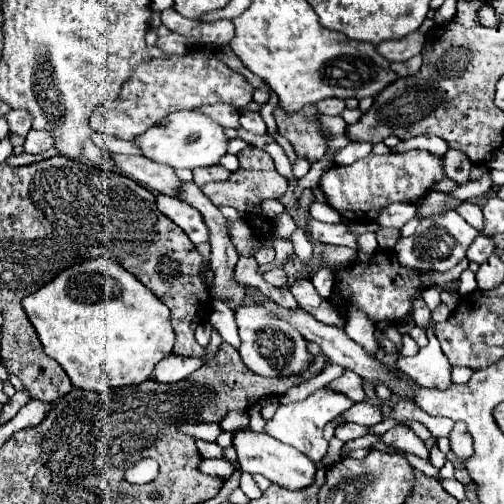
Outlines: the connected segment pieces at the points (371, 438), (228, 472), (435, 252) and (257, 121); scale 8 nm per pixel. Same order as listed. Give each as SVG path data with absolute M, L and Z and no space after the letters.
M366 434L366 436L362 436L362 438L356 438L356 440L350 440L350 442L346 442L344 444L344 448L342 448L342 452L346 452L346 450L352 450L352 448L372 448L374 444L378 444L382 438L378 436L378 434Z
M202 460L200 472L216 474L216 476L222 476L222 478L230 478L234 474L234 466L228 460Z
M448 212L444 216L428 218L426 222L420 224L420 228L412 236L400 238L398 244L394 246L394 252L398 254L398 258L404 266L410 266L410 268L416 268L422 272L426 272L426 270L446 272L446 270L454 268L466 256L466 250L470 248L470 244L474 242L474 238L478 234L480 232L474 226L470 226L460 214Z
M244 112L240 116L240 124L242 124L244 130L248 130L252 134L258 134L258 136L268 134L268 126L264 124L264 120L262 120L262 116L258 112Z

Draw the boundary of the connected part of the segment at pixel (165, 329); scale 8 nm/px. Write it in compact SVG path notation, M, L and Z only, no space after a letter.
M110 258L88 260L64 270L54 282L48 282L38 292L26 296L22 306L38 332L44 352L66 370L76 388L84 390L106 392L110 388L134 386L150 380L154 366L172 352L176 342L168 306Z

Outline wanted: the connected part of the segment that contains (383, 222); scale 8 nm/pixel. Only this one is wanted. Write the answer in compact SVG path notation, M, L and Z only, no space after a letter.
M390 204L386 206L380 216L376 218L376 222L380 226L392 226L392 228L400 228L406 222L410 222L416 214L416 206L414 204Z

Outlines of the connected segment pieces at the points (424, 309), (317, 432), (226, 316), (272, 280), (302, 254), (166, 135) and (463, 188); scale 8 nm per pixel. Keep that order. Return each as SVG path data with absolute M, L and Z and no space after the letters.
M422 298L414 300L413 320L418 327L427 329L431 325L431 311Z
M320 388L314 394L310 394L306 400L298 400L298 402L290 402L290 404L282 404L280 410L274 414L272 420L268 420L264 432L278 438L284 444L294 446L296 450L300 450L302 454L306 454L312 462L320 462L326 456L328 450L328 442L322 438L322 430L328 422L332 422L336 416L340 416L344 410L348 410L350 406L354 406L354 402L340 394L334 392L330 388Z
M214 302L214 310L210 314L210 324L212 328L228 342L232 344L234 348L240 346L240 338L238 338L238 328L236 328L236 322L234 322L234 310L228 308L226 304L222 302Z
M270 268L270 270L266 270L266 272L262 274L262 278L264 278L268 284L280 286L280 288L284 288L284 286L288 284L288 276L286 276L286 272L284 272L282 268Z
M298 224L298 228L296 228L296 232L290 236L290 240L292 240L292 244L294 244L294 254L302 260L302 262L310 262L310 258L312 258L312 242L308 240L308 236L306 236L306 230Z
M182 110L168 114L162 122L152 126L146 134L134 140L146 158L154 162L168 164L172 168L198 168L198 166L216 166L222 156L228 152L228 136L224 134L224 126L214 122L210 116L198 110Z
M484 168L482 170L482 176L478 180L470 180L466 184L460 184L454 192L454 198L458 200L472 200L472 198L478 198L478 196L484 196L492 190L492 178L490 178L490 170Z

